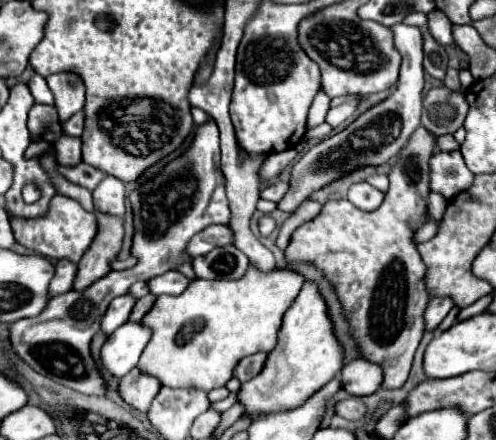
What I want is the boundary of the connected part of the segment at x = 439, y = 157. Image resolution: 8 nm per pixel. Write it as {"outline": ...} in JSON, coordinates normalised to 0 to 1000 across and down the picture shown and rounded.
{"outline":[[[927,341],[879,345],[867,359],[867,436],[911,455],[931,432],[948,427],[956,395],[944,386]]]}

